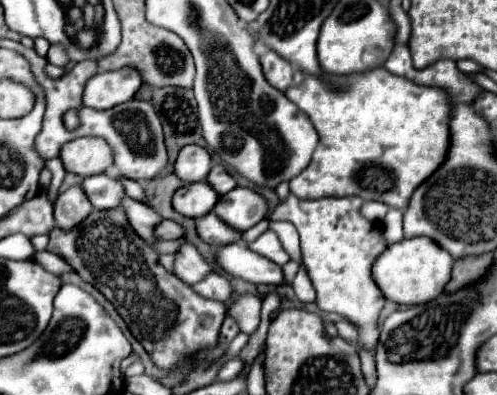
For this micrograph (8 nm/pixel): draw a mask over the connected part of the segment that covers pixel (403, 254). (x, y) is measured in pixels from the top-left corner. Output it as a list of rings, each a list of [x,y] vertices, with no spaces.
[[[413,237],[389,245],[375,259],[371,267],[371,277],[387,301],[399,305],[421,305],[433,301],[443,293],[443,287],[451,279],[451,265],[453,265],[453,257],[443,247],[433,243],[433,239]]]

